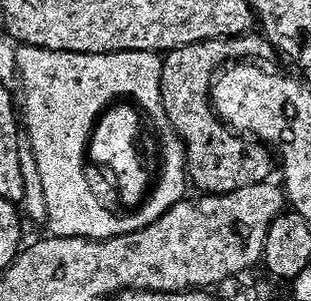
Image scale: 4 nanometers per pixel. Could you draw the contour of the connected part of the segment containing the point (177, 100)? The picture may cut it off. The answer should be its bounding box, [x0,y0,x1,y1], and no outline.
[160,34,273,193]

